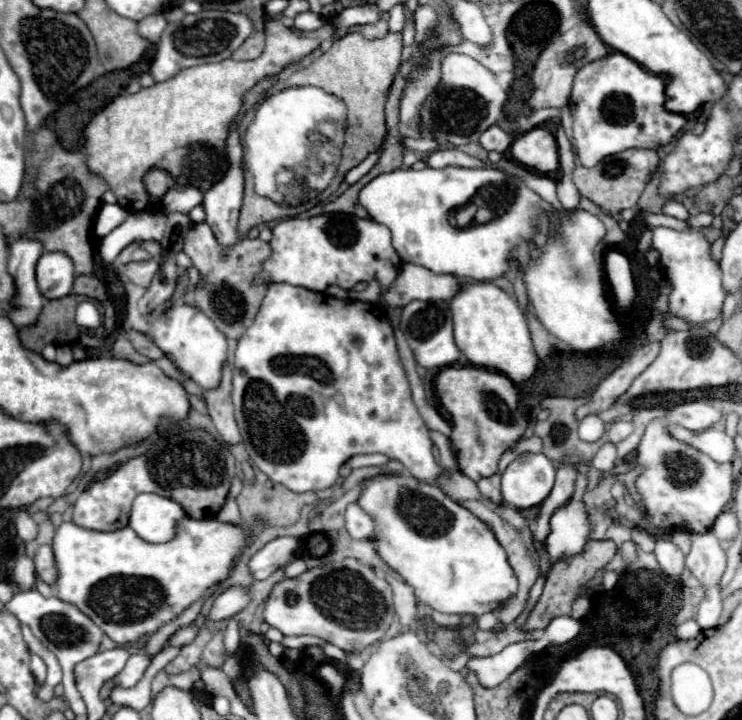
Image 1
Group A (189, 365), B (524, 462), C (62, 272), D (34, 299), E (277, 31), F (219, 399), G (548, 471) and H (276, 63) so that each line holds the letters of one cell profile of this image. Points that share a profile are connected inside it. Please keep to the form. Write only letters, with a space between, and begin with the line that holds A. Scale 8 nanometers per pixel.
A
B G
C
D
E H
F

